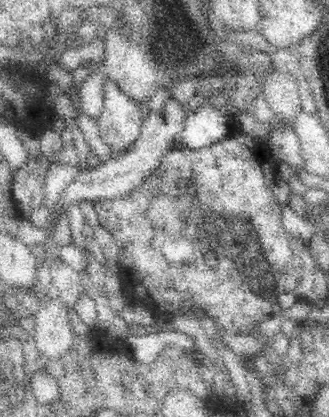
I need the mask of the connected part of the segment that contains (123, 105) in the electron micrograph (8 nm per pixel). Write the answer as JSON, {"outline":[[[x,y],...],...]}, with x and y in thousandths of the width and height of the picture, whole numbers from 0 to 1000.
{"outline":[[[337,187],[310,197],[310,257],[292,278],[295,309],[343,372],[386,362],[422,329],[438,259],[419,240],[377,225]]]}

